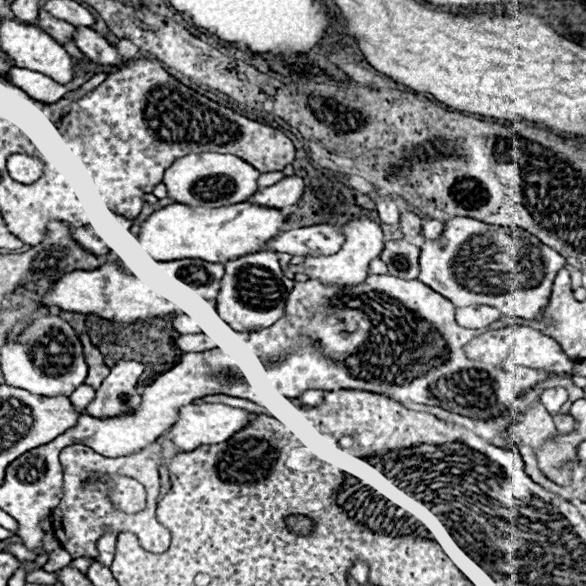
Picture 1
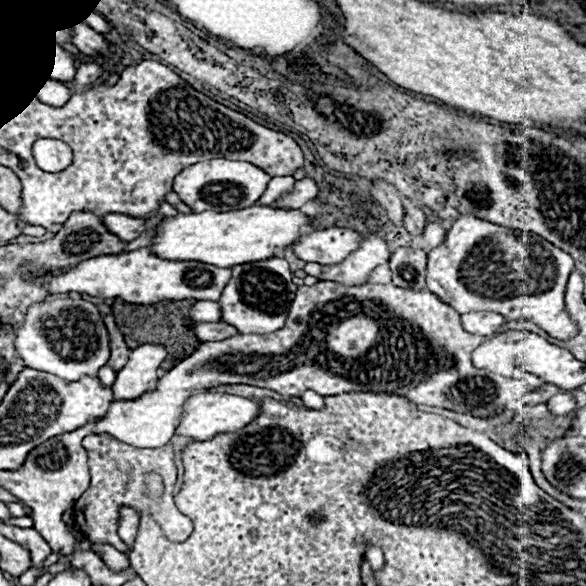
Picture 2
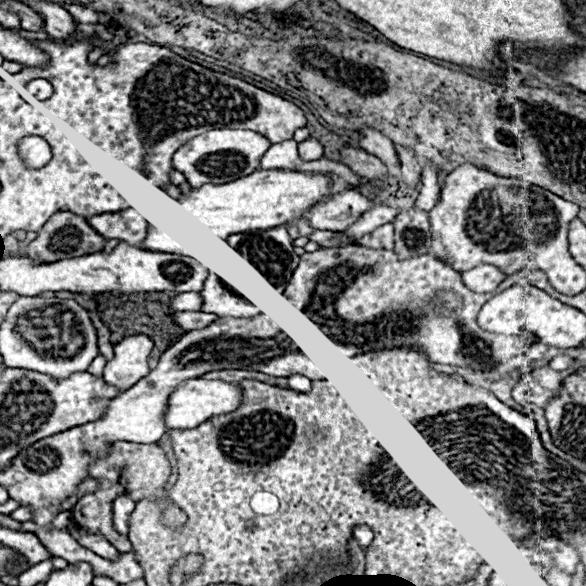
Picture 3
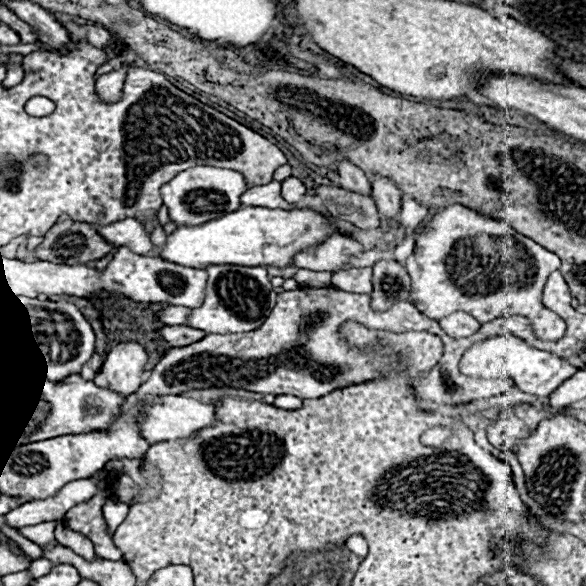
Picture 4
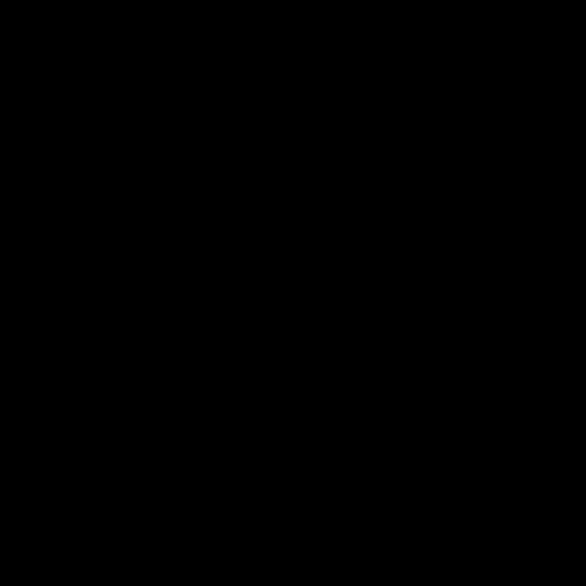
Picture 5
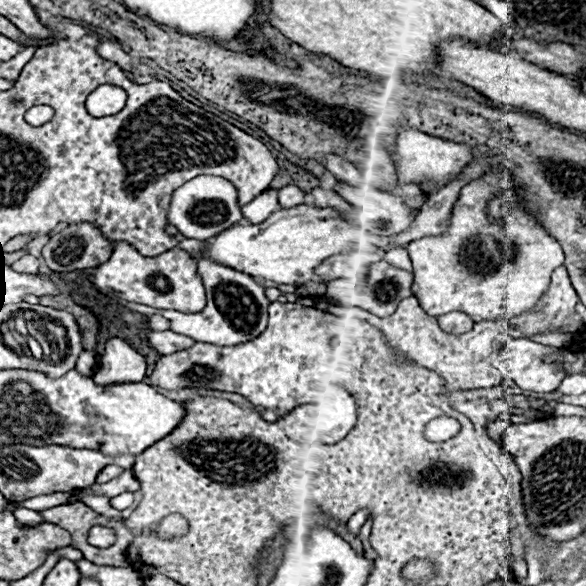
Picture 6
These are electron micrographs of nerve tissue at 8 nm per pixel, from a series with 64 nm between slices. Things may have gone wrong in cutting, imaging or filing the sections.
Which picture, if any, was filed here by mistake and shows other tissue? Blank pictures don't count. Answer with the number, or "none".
none

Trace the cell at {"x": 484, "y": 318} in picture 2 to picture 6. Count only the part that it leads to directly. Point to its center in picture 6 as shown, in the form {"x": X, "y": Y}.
{"x": 458, "y": 323}

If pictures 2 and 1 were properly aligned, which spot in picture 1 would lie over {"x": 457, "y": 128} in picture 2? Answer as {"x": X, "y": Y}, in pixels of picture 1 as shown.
{"x": 448, "y": 122}

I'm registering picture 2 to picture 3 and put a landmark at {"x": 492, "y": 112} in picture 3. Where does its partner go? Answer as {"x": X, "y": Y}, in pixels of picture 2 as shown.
{"x": 500, "y": 153}

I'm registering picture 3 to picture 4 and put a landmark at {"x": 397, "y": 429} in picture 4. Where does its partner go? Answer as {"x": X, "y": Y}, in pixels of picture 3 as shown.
{"x": 423, "y": 387}

